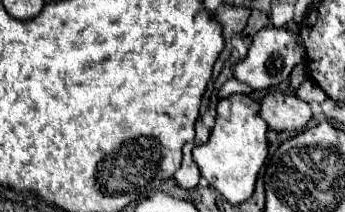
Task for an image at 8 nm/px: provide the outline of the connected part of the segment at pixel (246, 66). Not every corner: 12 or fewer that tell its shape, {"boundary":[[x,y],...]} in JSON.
{"boundary":[[262,27],[234,77],[256,91],[304,61],[298,33]]}

